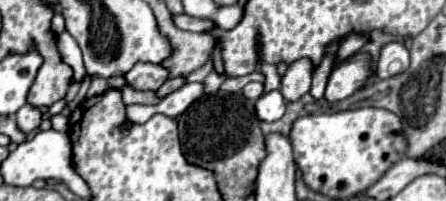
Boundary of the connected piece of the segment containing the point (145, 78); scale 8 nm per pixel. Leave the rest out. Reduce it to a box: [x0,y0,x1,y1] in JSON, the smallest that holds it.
[124,63,170,91]

